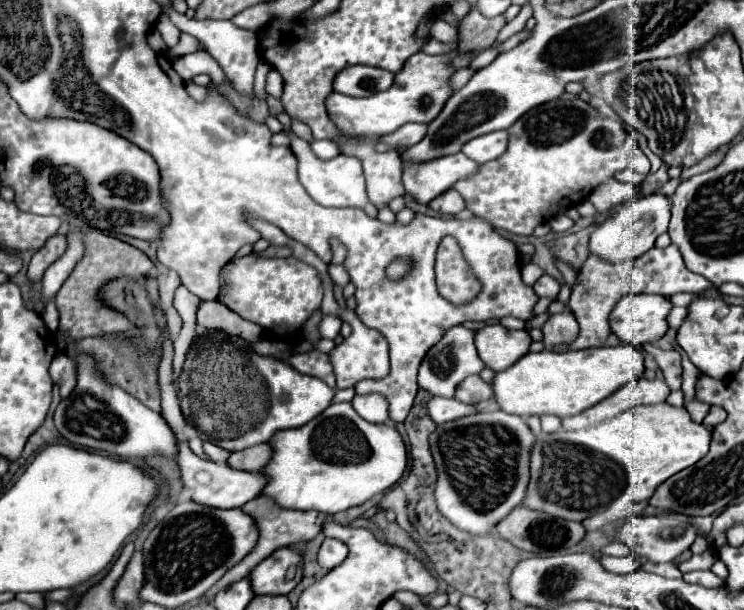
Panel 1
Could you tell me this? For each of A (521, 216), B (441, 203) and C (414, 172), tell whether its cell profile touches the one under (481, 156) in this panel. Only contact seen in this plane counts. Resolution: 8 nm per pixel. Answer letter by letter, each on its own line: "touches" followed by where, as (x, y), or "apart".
A: touches (502, 153)
B: apart
C: touches (469, 157)

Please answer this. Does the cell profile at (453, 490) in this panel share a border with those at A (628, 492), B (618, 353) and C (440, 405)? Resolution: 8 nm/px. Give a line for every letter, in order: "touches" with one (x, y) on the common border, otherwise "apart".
A: touches (529, 468)
B: touches (509, 413)
C: touches (456, 418)

